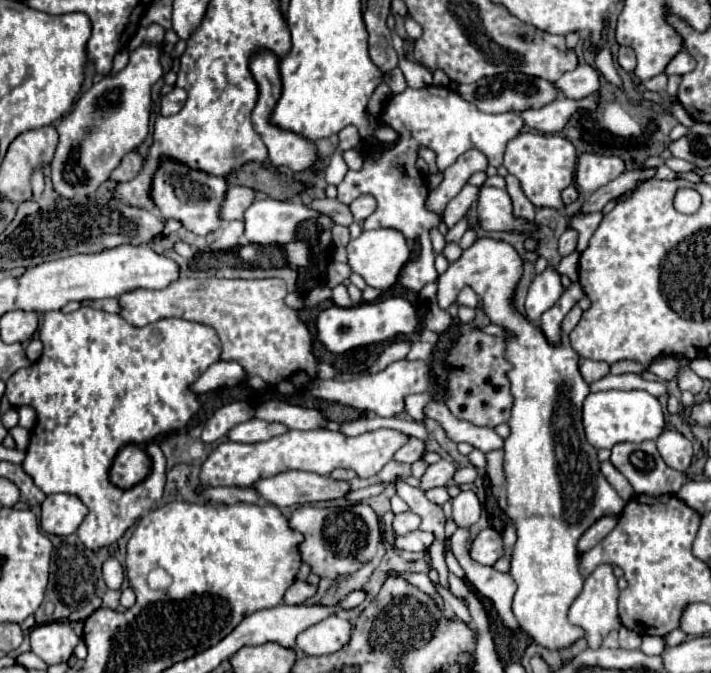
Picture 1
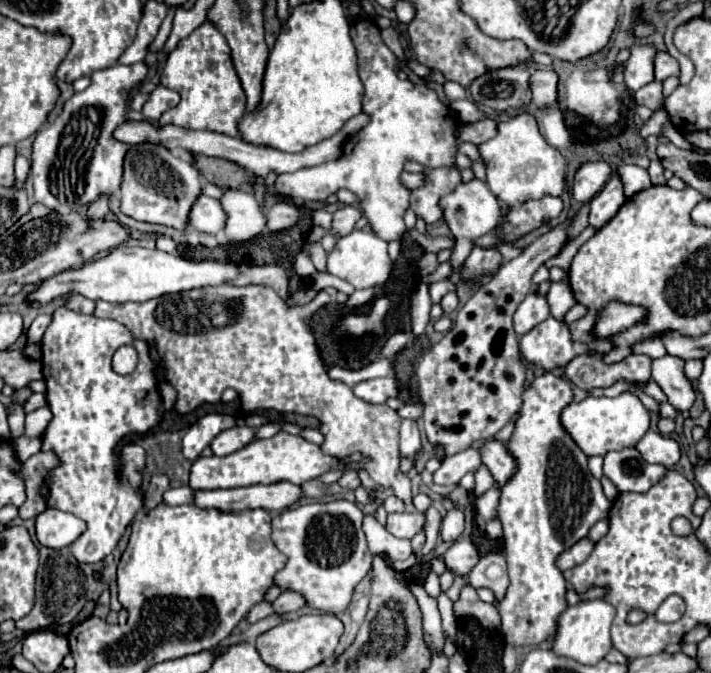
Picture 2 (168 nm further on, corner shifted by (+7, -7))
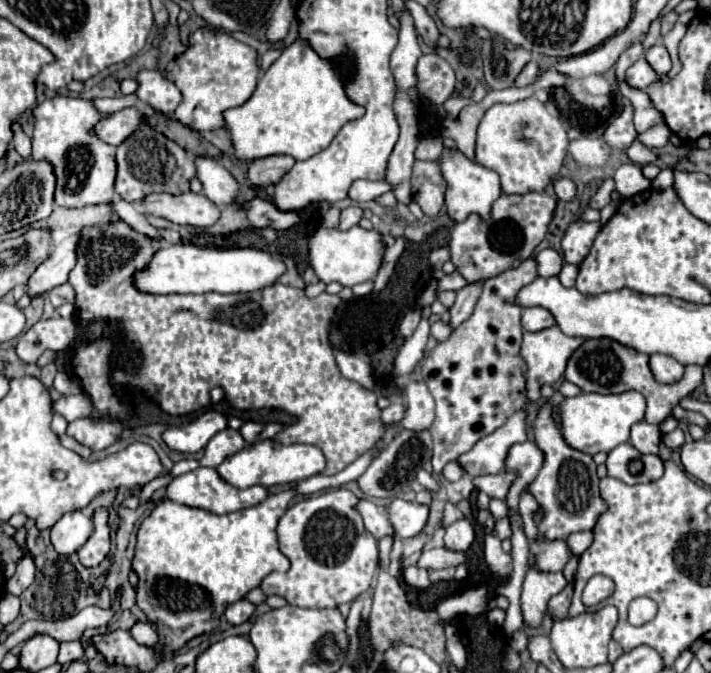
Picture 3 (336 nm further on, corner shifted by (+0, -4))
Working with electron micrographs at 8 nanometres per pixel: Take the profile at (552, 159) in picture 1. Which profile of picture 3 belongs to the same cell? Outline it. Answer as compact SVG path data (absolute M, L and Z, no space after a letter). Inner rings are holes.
M536 97L492 105L482 115L476 131L476 161L500 175L502 191L508 195L544 191L552 177L558 175L566 147L568 135L562 121Z

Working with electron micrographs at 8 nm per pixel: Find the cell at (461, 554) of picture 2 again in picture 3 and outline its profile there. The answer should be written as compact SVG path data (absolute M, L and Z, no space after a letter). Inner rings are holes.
M430 549L430 551L422 551L420 559L416 561L416 565L420 565L420 569L446 569L446 567L456 567L460 563L464 563L466 555L464 553L452 553L448 549Z

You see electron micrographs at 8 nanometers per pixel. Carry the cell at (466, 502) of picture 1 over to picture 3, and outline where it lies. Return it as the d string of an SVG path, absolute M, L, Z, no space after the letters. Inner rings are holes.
M458 519L456 523L446 527L444 543L450 551L468 551L472 541L474 541L474 529L472 529L470 521Z

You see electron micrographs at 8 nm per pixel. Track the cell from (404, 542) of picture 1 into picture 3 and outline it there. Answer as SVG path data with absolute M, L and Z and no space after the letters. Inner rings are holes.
M358 499L356 503L356 511L362 515L364 519L364 527L374 535L377 540L384 536L393 536L394 531L388 523L388 516L384 513L384 509L368 499Z

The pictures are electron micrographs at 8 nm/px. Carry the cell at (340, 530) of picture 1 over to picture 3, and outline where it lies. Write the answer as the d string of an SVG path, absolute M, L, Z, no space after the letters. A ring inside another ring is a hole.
M348 489L326 491L322 495L312 495L288 507L284 517L278 521L278 545L282 555L288 557L290 569L286 573L274 573L262 579L260 587L264 595L280 595L290 605L296 607L338 607L342 603L354 601L360 593L370 589L372 577L378 571L378 545L376 539L364 529L360 513L354 509L356 495Z

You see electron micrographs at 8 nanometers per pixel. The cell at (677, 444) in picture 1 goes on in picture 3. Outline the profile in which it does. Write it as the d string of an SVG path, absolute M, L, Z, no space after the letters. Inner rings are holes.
M640 421L636 425L632 425L630 429L630 445L634 449L638 449L640 453L658 453L658 445L660 445L660 431L656 425L650 425L646 421Z

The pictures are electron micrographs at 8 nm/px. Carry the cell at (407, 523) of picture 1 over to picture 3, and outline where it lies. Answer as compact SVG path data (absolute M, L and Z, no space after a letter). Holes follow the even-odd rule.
M398 497L388 507L388 519L398 537L414 537L422 531L428 519L428 507Z

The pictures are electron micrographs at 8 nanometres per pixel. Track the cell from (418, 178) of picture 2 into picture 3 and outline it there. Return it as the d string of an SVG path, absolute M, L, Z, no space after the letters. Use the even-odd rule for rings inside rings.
M360 179L360 181L352 183L348 197L352 201L356 201L356 203L364 203L364 201L372 201L372 199L380 197L386 191L390 191L390 185L386 181L366 181L366 179Z

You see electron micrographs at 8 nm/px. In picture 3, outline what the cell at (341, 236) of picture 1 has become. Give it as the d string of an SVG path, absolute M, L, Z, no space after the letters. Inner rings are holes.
M356 205L346 207L346 209L342 209L342 213L340 213L338 229L340 229L340 231L346 231L346 229L358 225L360 219L362 219L362 209L360 209L360 207L356 207Z

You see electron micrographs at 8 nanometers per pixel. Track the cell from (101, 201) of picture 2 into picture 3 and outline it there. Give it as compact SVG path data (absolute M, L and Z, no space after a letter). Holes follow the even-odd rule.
M60 227L54 231L54 245L48 257L36 267L36 271L28 279L30 299L68 281L68 273L76 263L78 241L80 239L74 227Z

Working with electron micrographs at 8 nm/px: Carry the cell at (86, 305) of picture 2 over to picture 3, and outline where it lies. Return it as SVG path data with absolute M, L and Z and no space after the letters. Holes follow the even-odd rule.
M68 283L58 285L58 287L54 287L54 289L50 289L50 291L48 291L48 299L52 301L52 305L54 305L54 307L62 305L64 301L74 303L74 289L72 289Z

